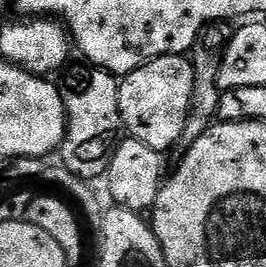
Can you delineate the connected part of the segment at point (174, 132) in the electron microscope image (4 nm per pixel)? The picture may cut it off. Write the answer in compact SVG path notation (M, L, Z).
M160 56L154 60L148 60L120 81L117 93L124 131L132 139L151 146L157 152L168 153L168 148L171 146L173 148L178 143L180 135L183 134L191 106L192 86L193 70L190 61L185 56Z

